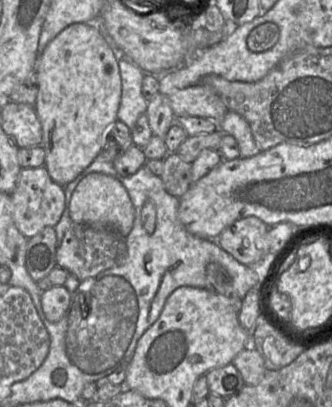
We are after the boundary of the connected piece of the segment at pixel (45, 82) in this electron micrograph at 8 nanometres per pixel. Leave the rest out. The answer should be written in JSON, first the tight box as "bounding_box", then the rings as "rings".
{"bounding_box":[34,23,121,188],"rings":[[[87,23],[71,24],[52,39],[39,55],[35,69],[38,93],[34,108],[42,125],[42,148],[51,178],[63,188],[77,179],[104,150],[107,132],[116,122],[121,101],[118,62],[103,36]]]}

